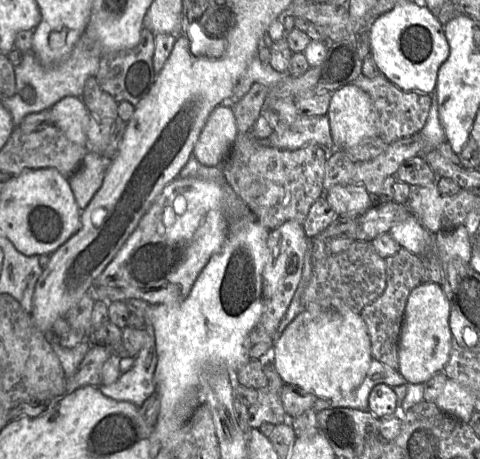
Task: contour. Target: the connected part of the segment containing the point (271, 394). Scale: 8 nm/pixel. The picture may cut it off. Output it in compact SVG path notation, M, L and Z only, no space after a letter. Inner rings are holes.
M270 358L265 362L265 375L266 384L258 390L259 396L257 402L248 408L250 429L259 429L264 423L272 423L274 425L282 424L290 421L291 418L286 414L281 401L281 391L285 382L270 363Z

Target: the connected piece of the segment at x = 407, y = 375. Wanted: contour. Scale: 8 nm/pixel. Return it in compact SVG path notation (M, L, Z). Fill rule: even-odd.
M422 283L411 291L399 338L399 371L407 383L424 384L443 371L452 348L449 317L450 302L440 284Z

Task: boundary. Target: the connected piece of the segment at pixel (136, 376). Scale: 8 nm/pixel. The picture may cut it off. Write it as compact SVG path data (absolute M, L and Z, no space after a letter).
M152 324L145 327L147 340L135 357L130 370L120 375L111 385L100 385L99 389L105 396L116 400L130 402L140 407L156 392L154 381L157 366L157 351Z

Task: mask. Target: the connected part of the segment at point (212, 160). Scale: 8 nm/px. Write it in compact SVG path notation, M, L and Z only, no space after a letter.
M219 105L208 117L194 146L193 155L204 166L221 166L238 133L233 108Z

